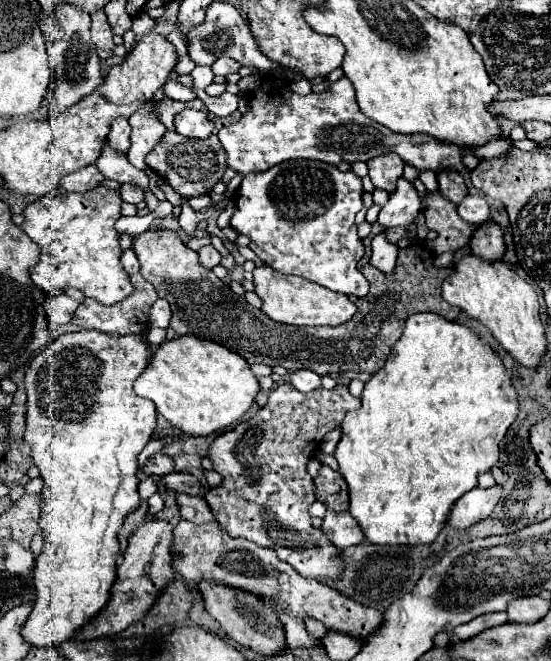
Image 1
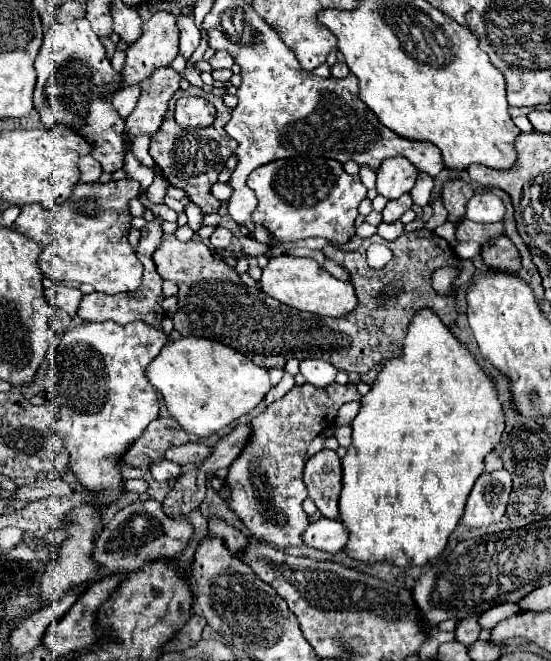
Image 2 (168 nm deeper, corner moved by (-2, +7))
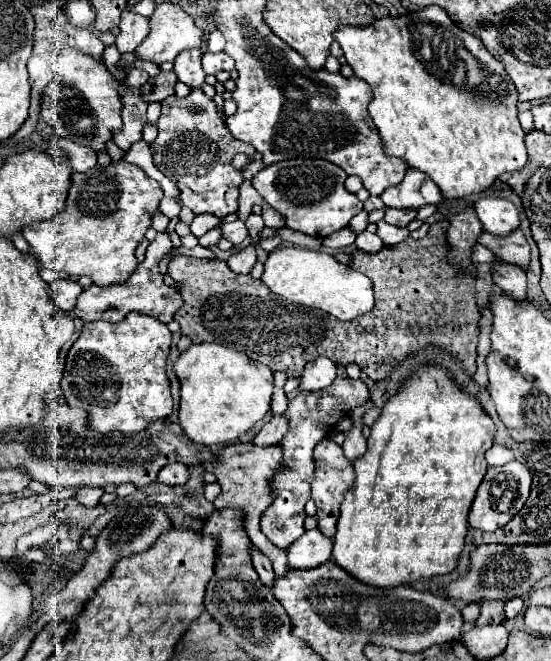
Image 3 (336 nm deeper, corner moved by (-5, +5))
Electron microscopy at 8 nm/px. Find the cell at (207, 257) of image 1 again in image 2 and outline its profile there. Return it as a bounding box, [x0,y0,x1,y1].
[210,226,232,250]

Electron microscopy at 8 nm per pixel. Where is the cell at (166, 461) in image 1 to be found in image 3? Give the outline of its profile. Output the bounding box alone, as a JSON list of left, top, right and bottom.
[203,442,287,576]

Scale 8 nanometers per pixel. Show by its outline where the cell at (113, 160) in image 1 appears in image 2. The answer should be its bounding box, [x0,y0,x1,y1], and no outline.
[34,18,124,172]

